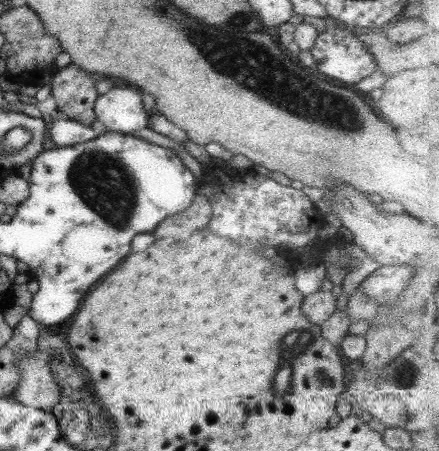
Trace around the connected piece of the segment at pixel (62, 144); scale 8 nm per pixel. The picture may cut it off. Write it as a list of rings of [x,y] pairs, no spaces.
[[[61,116],[50,129],[50,140],[58,148],[66,148],[96,138],[102,132],[97,126],[86,126]]]

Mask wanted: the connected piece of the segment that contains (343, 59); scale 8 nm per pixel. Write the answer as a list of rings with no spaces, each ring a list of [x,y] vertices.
[[[342,22],[332,24],[332,26],[328,25],[326,31],[319,33],[310,52],[316,61],[317,69],[322,74],[330,76],[334,80],[341,80],[344,84],[356,84],[376,72],[376,68],[378,68],[368,47],[350,29],[344,29]]]

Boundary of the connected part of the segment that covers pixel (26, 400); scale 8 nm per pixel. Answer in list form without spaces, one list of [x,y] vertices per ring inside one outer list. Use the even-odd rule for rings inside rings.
[[[39,351],[33,352],[26,359],[21,359],[17,363],[17,368],[21,370],[20,384],[16,384],[12,398],[20,401],[22,405],[37,408],[46,412],[52,412],[53,408],[63,404],[61,392],[54,376],[50,373],[46,356]]]

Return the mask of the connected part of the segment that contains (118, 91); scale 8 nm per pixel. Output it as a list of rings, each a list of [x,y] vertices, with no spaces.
[[[114,86],[100,95],[93,109],[103,131],[130,135],[148,127],[151,113],[144,109],[142,95],[131,86]]]

